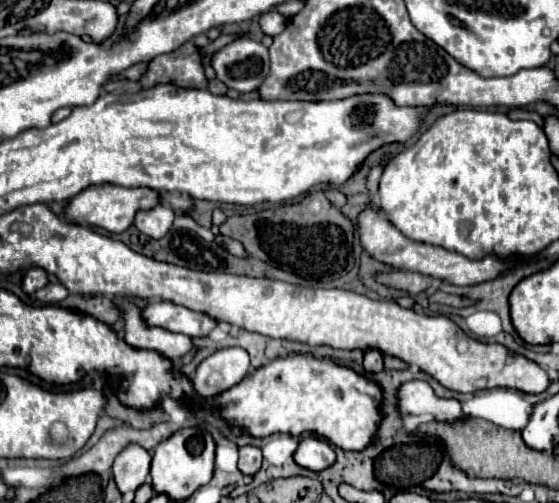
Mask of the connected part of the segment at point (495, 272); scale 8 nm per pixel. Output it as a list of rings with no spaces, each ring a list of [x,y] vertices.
[[[366,205],[366,209],[358,215],[356,227],[360,233],[360,245],[362,245],[364,253],[368,253],[372,259],[386,263],[390,267],[396,267],[396,269],[416,271],[416,273],[436,277],[436,279],[442,279],[442,281],[448,281],[454,285],[476,285],[482,281],[490,281],[490,279],[498,277],[506,267],[506,263],[500,261],[498,257],[484,257],[480,261],[470,261],[468,257],[464,257],[460,253],[446,251],[442,247],[434,247],[428,243],[410,241],[388,219],[382,219],[378,209],[374,209],[372,205]]]

